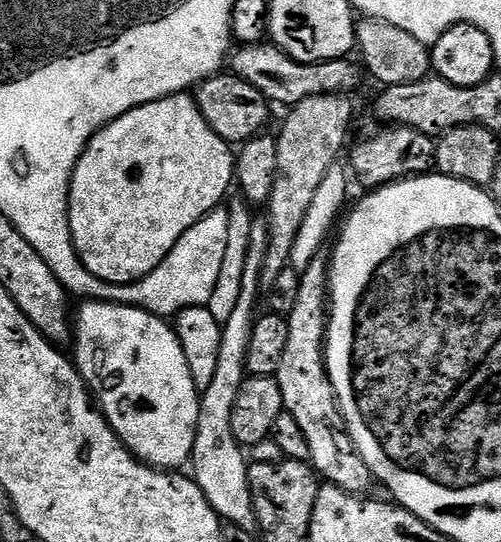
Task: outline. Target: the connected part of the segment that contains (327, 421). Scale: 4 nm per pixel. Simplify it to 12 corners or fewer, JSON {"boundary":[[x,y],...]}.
{"boundary":[[329,258],[300,274],[275,379],[329,485],[364,495],[370,467],[324,362]]}

